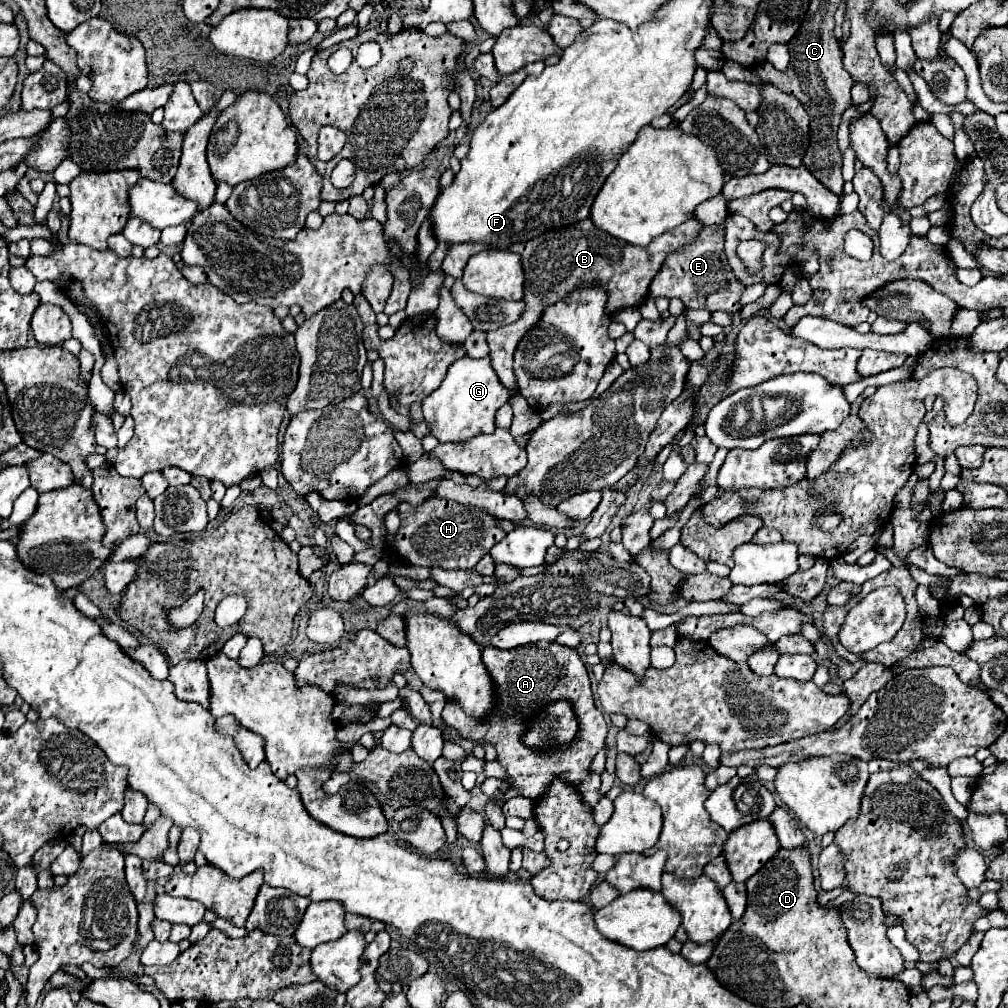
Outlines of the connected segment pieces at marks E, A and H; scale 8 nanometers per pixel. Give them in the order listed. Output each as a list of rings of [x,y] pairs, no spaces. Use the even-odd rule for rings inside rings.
[[[703,226],[701,234],[691,246],[685,246],[677,252],[673,252],[661,266],[659,274],[651,282],[649,298],[657,300],[661,296],[665,298],[679,298],[685,308],[707,308],[709,312],[725,310],[727,314],[741,310],[741,294],[745,292],[745,286],[733,276],[725,250],[723,250],[723,226]]]
[[[537,642],[537,644],[527,644],[527,646],[517,646],[515,650],[495,650],[495,646],[485,646],[483,648],[483,662],[485,662],[485,666],[487,666],[487,670],[489,670],[489,674],[491,674],[491,678],[493,678],[493,682],[495,682],[495,686],[497,686],[497,708],[495,708],[495,712],[485,720],[485,722],[479,722],[477,724],[477,720],[475,718],[471,718],[471,716],[467,716],[461,708],[459,708],[459,704],[455,704],[455,702],[447,702],[445,704],[445,708],[443,708],[443,712],[441,712],[441,718],[449,724],[449,726],[453,726],[453,728],[457,728],[459,730],[459,734],[461,736],[465,736],[467,740],[475,740],[475,742],[489,742],[489,744],[493,744],[495,746],[495,750],[497,750],[497,762],[509,772],[509,776],[511,776],[511,784],[519,790],[519,794],[521,796],[525,796],[525,798],[539,798],[539,796],[543,796],[545,794],[545,790],[547,790],[547,786],[549,786],[549,782],[553,780],[553,776],[559,776],[564,774],[564,777],[567,778],[565,782],[581,782],[587,774],[589,774],[589,766],[591,766],[591,760],[595,758],[595,754],[603,748],[603,744],[605,744],[605,736],[607,736],[607,722],[605,722],[605,718],[603,718],[603,714],[597,710],[597,706],[595,706],[595,700],[593,700],[593,694],[591,694],[591,682],[589,682],[589,674],[587,674],[587,668],[585,668],[585,664],[583,664],[583,660],[581,660],[581,656],[579,656],[579,652],[575,650],[575,648],[569,648],[569,646],[561,646],[561,644],[557,644],[557,642]],[[557,698],[565,698],[565,700],[569,700],[569,702],[573,702],[573,706],[575,706],[575,714],[577,714],[577,718],[579,718],[579,736],[577,736],[577,740],[575,740],[575,744],[571,744],[569,748],[556,748],[556,751],[551,753],[549,756],[547,754],[539,754],[539,752],[535,752],[535,750],[529,750],[527,746],[523,746],[521,744],[521,734],[525,732],[525,724],[523,724],[523,718],[529,714],[529,712],[533,712],[533,710],[537,710],[539,706],[545,706],[545,704],[549,704],[549,702],[553,702],[553,700],[557,700]]]
[[[427,498],[419,506],[401,502],[397,506],[401,516],[401,526],[393,538],[387,542],[391,554],[399,560],[405,560],[411,566],[425,568],[473,568],[483,554],[487,554],[493,544],[497,544],[505,532],[497,528],[495,518],[465,504],[457,504],[443,498]]]

